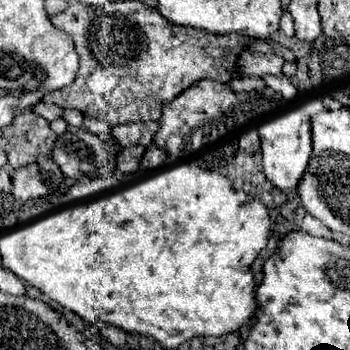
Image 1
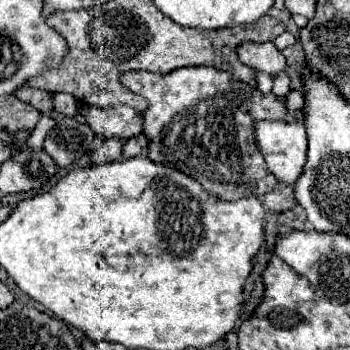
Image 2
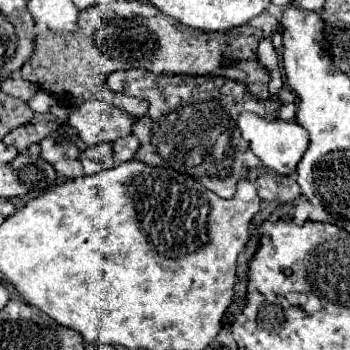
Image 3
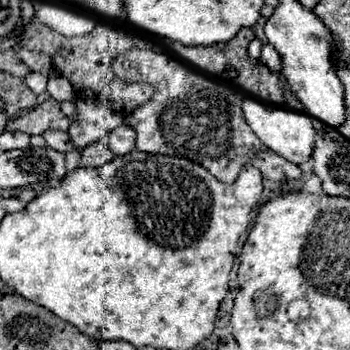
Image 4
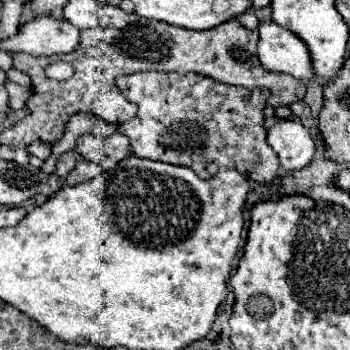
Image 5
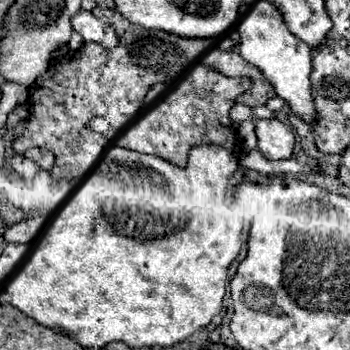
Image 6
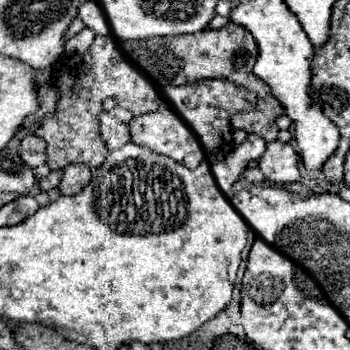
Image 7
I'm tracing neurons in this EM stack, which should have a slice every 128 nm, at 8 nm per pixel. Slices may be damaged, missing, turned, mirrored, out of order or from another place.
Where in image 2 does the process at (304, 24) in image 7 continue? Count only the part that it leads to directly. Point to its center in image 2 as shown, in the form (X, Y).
(349, 184)

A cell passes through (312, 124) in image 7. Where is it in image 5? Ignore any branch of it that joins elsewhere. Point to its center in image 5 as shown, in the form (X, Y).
(281, 52)

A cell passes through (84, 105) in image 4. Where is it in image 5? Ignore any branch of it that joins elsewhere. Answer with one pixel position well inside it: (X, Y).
(69, 161)

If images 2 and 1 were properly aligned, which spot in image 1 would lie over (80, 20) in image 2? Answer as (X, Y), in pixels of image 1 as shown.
(86, 32)

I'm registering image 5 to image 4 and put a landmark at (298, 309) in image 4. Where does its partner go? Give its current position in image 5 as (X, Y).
(294, 318)

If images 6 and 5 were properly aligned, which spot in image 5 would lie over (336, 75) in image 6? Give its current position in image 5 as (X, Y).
(349, 81)

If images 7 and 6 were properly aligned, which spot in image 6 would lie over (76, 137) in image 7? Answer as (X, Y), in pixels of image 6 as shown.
(72, 153)

